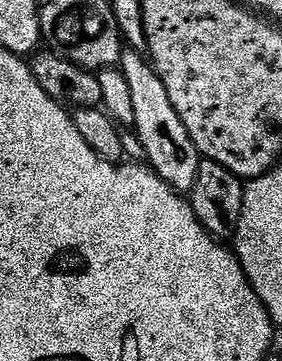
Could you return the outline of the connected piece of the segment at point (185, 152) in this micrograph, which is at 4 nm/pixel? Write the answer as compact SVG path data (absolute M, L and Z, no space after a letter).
M139 51L124 52L119 58L118 68L125 75L125 83L129 83L129 99L133 99L135 120L133 132L147 156L146 164L169 188L177 193L190 194L193 183L197 183L201 158L193 139L189 139L189 131L185 131L185 123L181 123L181 115L177 115L173 102L169 100L165 83L161 83L150 60Z

